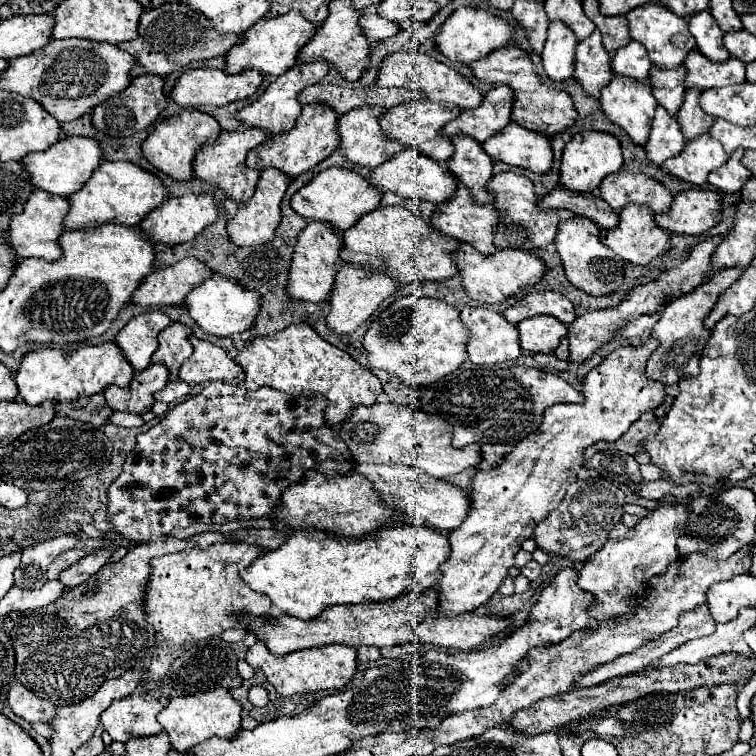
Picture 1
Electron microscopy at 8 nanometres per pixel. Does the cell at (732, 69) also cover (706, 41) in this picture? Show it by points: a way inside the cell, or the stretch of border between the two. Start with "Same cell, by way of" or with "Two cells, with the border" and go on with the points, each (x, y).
Two cells, with the border (696, 49), (699, 50), (699, 52), (701, 52), (701, 54), (703, 54), (705, 58), (709, 58), (711, 62), (726, 62), (730, 57)

